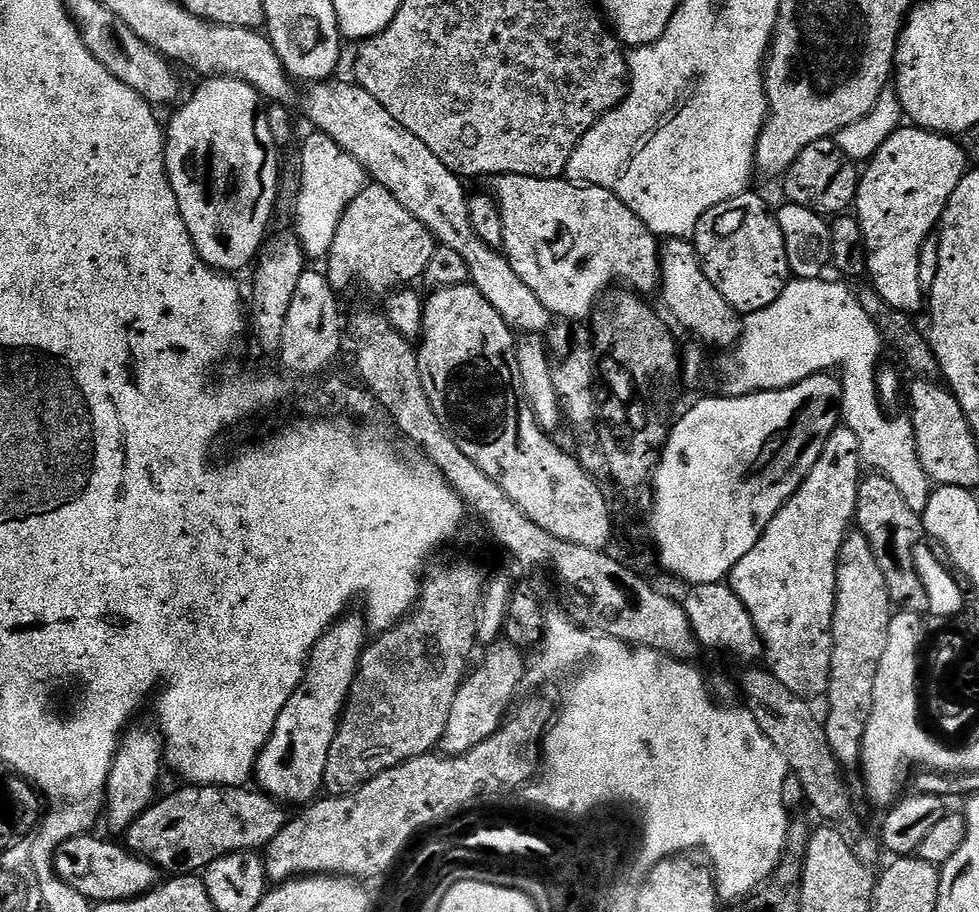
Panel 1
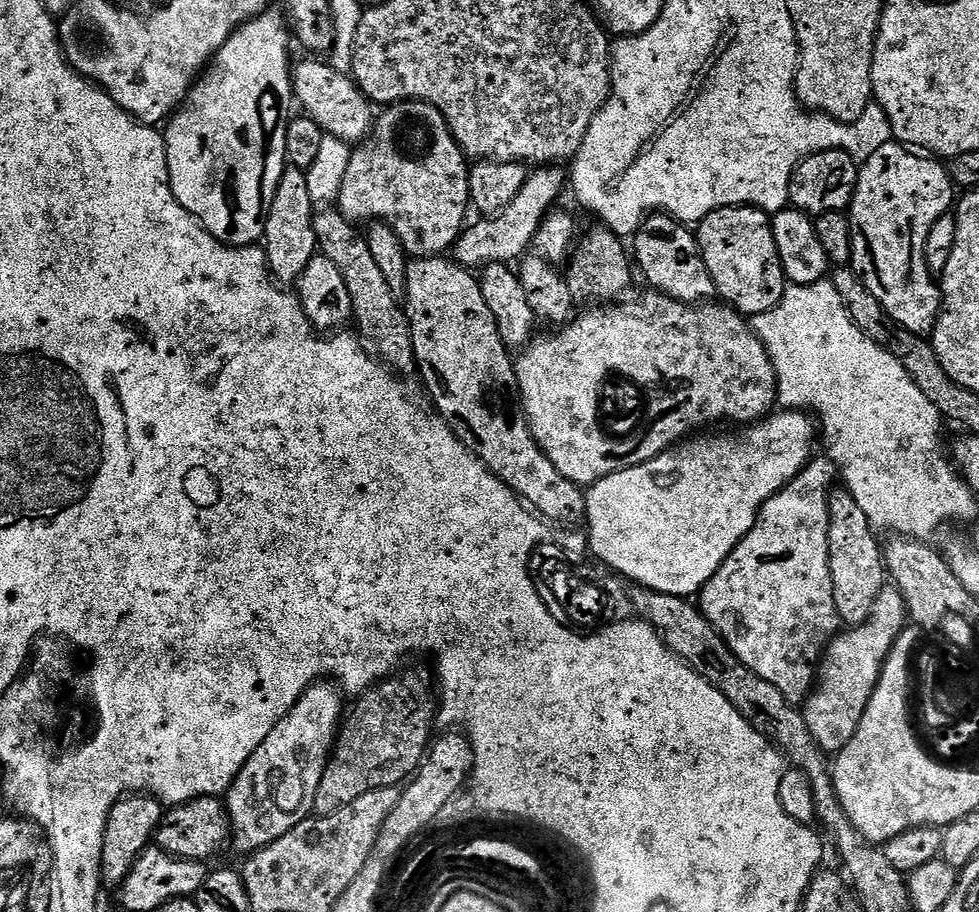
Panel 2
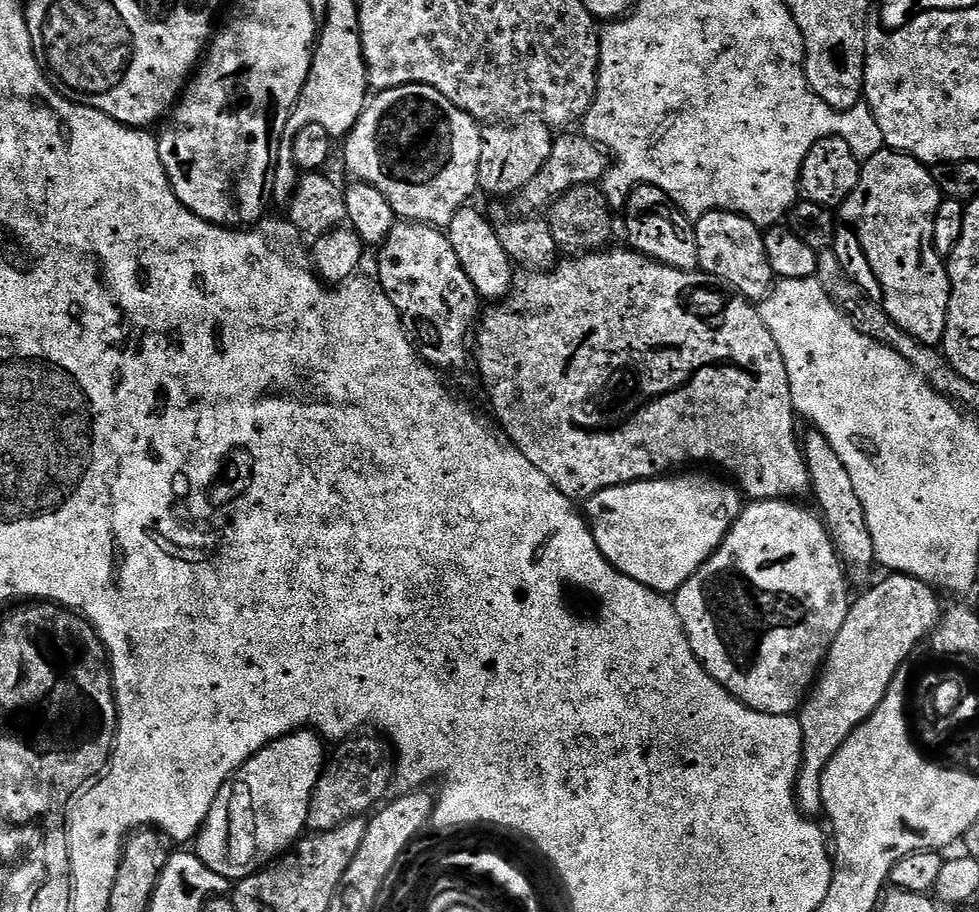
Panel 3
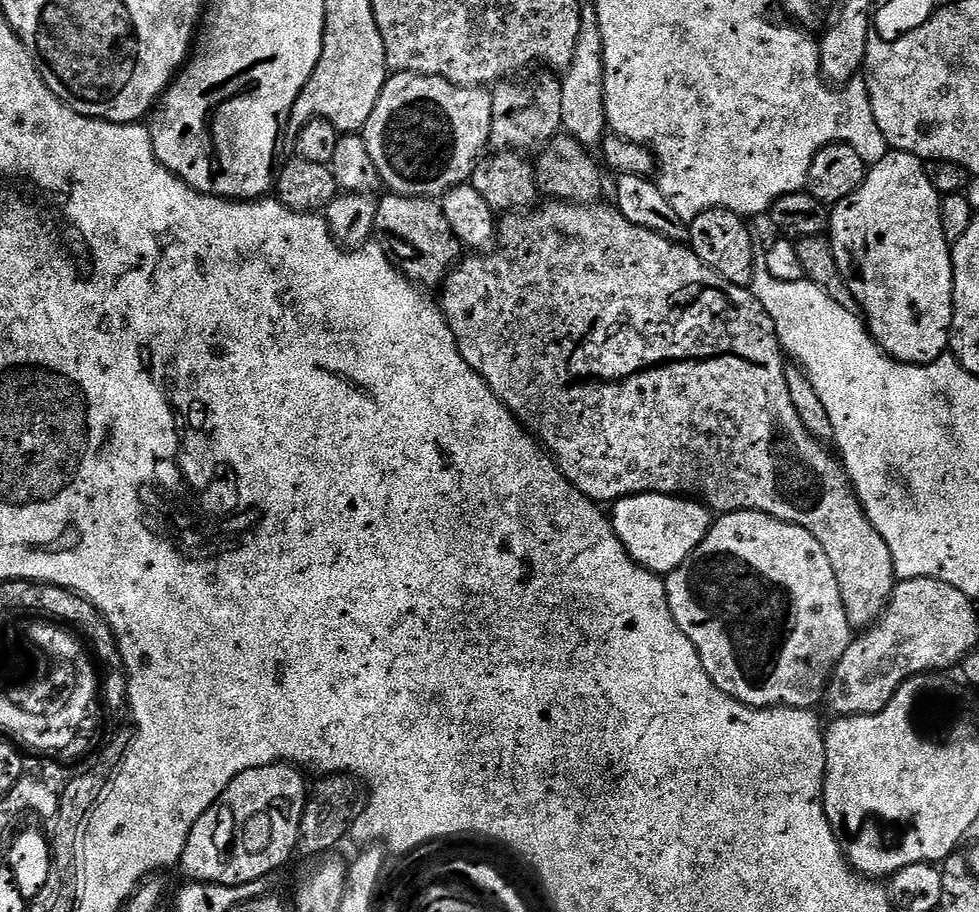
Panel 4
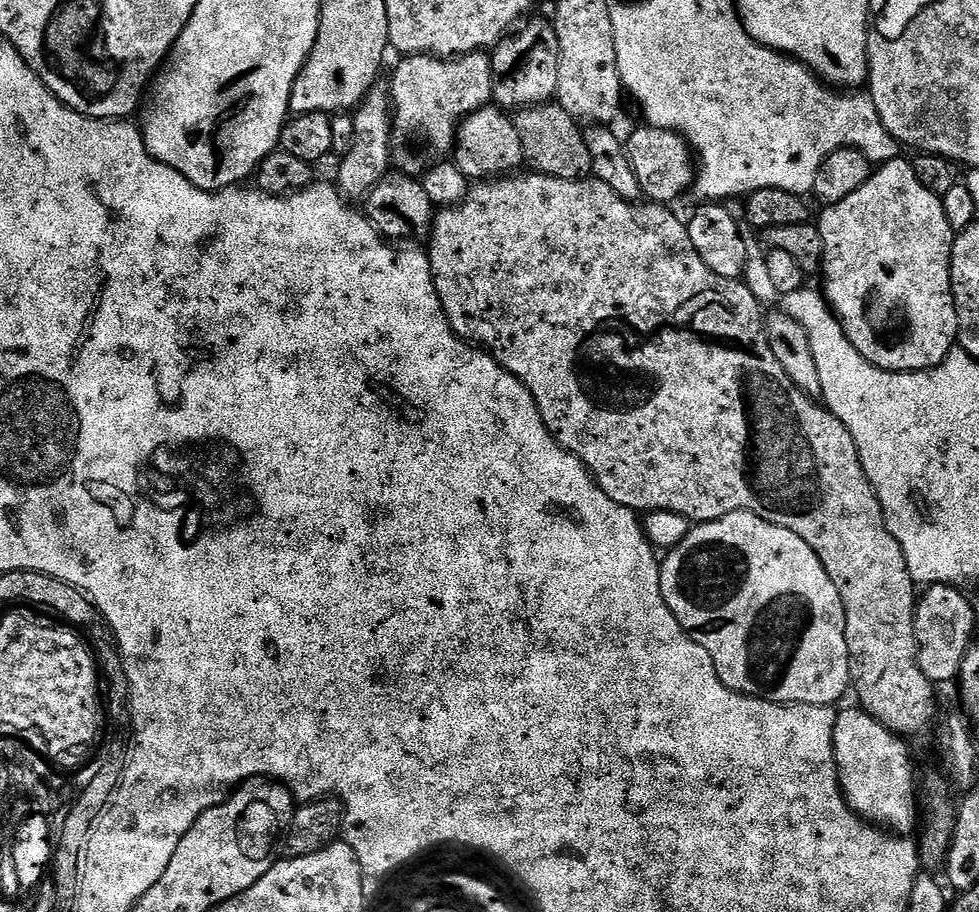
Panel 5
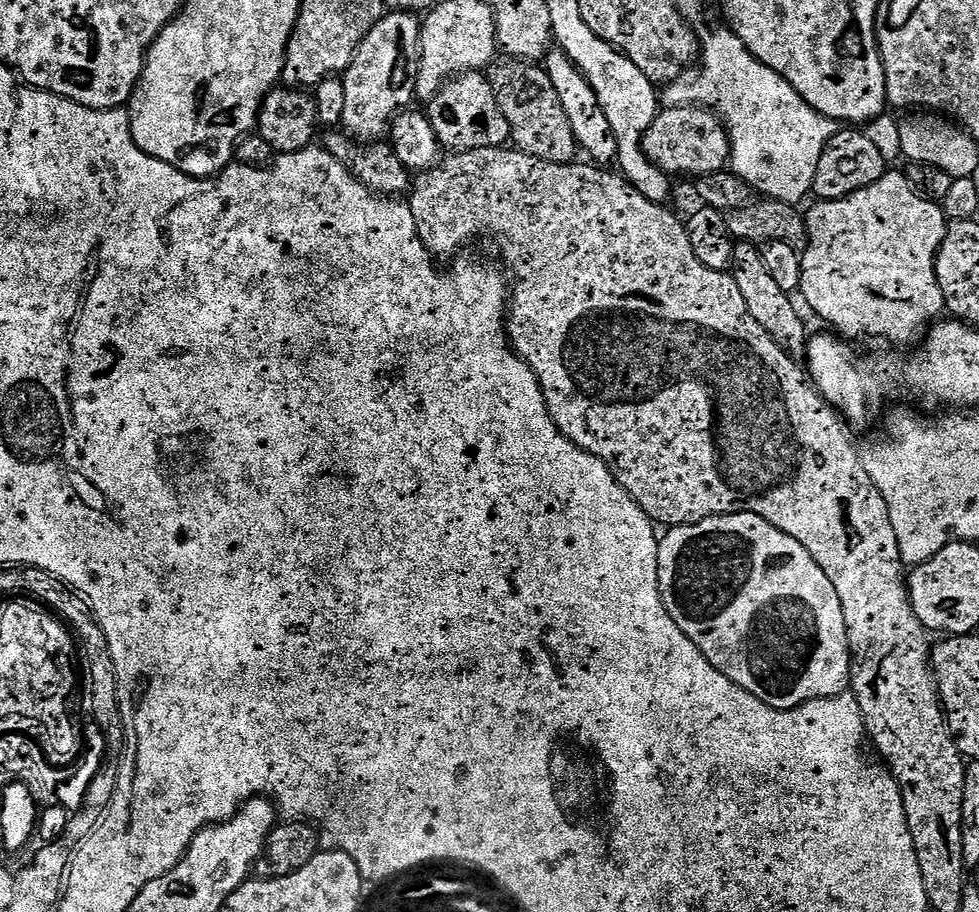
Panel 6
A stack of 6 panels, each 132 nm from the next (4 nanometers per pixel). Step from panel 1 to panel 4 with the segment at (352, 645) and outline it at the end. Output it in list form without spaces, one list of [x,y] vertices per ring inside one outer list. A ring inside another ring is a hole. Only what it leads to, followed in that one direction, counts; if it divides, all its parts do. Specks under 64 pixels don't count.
[[[267,764],[266,766],[258,766],[254,770],[246,770],[242,774],[238,774],[238,778],[234,778],[230,782],[230,786],[223,794],[214,802],[214,806],[210,806],[210,810],[206,810],[206,814],[202,814],[202,818],[198,818],[198,822],[190,830],[190,838],[186,842],[183,854],[180,855],[179,871],[182,870],[188,875],[189,881],[197,884],[221,884],[222,886],[238,886],[239,884],[253,884],[256,880],[264,880],[268,878],[271,872],[276,872],[288,859],[292,856],[292,851],[297,851],[300,842],[300,823],[302,822],[302,814],[304,813],[304,805],[306,803],[306,784],[304,788],[305,773],[297,768],[294,764]]]

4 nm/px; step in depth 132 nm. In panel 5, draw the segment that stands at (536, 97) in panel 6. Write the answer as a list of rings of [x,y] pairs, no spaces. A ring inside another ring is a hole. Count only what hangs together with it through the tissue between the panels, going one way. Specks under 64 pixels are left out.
[[[549,102],[519,109],[515,113],[514,123],[518,138],[522,138],[525,161],[529,165],[532,163],[535,171],[563,180],[583,180],[591,173],[590,150],[586,150],[581,125],[561,104]]]

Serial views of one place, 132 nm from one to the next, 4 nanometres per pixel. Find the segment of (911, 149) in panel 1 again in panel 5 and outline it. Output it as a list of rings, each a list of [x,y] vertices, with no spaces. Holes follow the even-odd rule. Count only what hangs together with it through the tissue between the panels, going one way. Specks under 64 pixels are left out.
[[[897,158],[879,165],[873,171],[871,178],[850,198],[842,198],[842,202],[827,205],[823,209],[820,220],[818,216],[818,227],[822,234],[822,246],[824,247],[824,258],[822,261],[822,277],[824,276],[824,288],[822,295],[828,301],[829,308],[836,314],[840,321],[846,338],[870,362],[874,367],[881,368],[883,372],[925,372],[927,368],[936,368],[948,357],[948,351],[956,344],[956,303],[952,293],[952,275],[950,274],[950,262],[952,261],[952,242],[954,233],[950,222],[946,222],[946,210],[941,197],[935,196],[922,182],[918,182],[918,174],[914,174],[911,163],[904,158]]]

